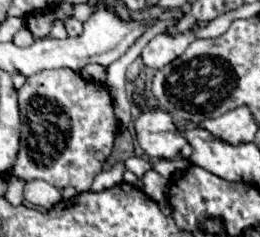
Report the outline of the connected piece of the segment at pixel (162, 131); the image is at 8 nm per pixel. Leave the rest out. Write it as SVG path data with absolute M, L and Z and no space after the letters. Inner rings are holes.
M142 112L136 120L136 138L150 158L172 160L180 154L186 140L174 128L172 118L162 112Z

